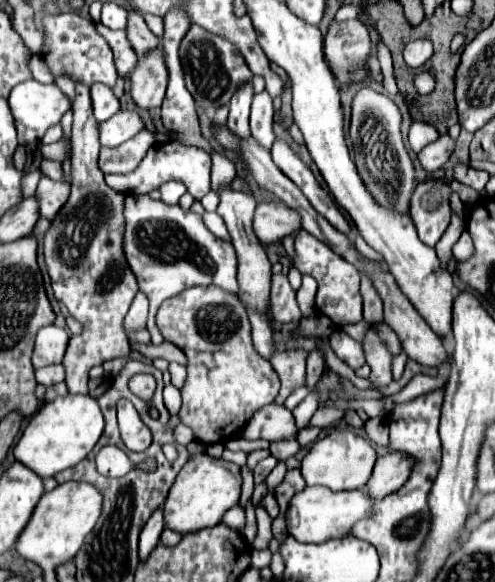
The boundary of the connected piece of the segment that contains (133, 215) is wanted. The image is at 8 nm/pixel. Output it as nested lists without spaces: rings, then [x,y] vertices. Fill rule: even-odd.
[[[126,195],[124,255],[132,273],[136,275],[138,289],[150,299],[148,331],[154,345],[164,341],[154,323],[162,301],[176,297],[194,285],[218,285],[238,295],[236,253],[232,243],[212,235],[200,215],[184,211],[180,205],[166,205],[164,201],[154,201],[148,195]]]

